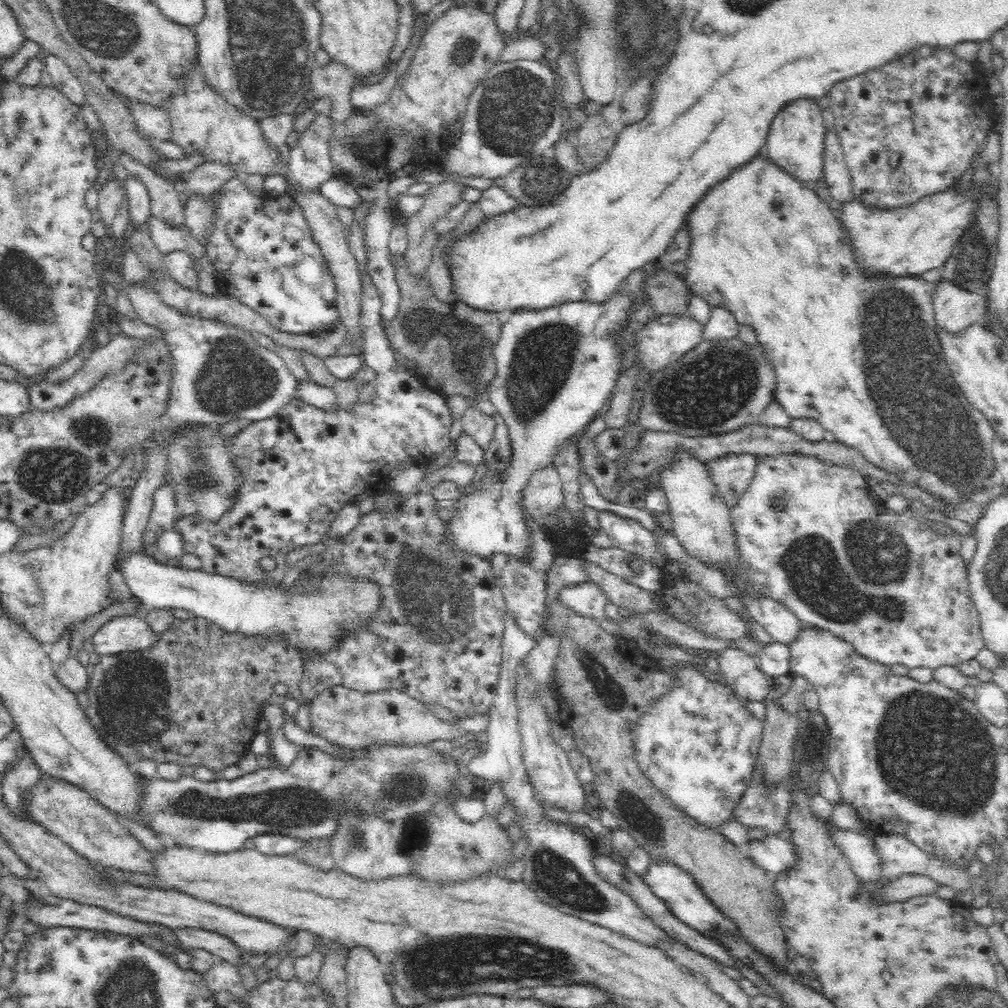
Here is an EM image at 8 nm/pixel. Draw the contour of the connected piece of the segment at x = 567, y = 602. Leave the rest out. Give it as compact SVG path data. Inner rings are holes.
M590 580L578 582L578 584L562 584L558 588L556 601L583 618L590 618L596 622L604 621L606 616L606 604L608 597L602 589Z

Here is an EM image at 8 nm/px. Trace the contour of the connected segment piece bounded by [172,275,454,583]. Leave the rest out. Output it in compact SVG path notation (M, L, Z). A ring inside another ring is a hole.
M362 276L363 283L363 296L361 297L361 323L363 324L363 337L365 338L363 345L363 358L365 365L370 369L373 369L378 373L377 379L374 383L376 387L376 393L374 395L375 399L368 400L368 404L364 404L364 400L359 400L352 404L352 410L346 410L346 407L342 405L335 405L334 409L322 409L316 406L305 404L300 401L297 397L293 397L288 404L284 407L281 407L276 413L275 416L270 416L264 420L254 421L252 423L247 423L242 425L239 433L234 434L234 436L228 438L226 444L226 449L228 449L228 456L230 463L235 466L235 470L239 473L237 477L237 488L232 490L230 494L230 504L228 504L228 510L218 518L218 520L208 520L207 518L201 518L199 514L182 514L174 518L172 522L172 529L182 537L182 550L184 553L194 554L196 558L200 558L202 562L201 569L214 573L221 574L222 576L234 577L238 580L252 583L252 582L265 582L267 579L273 576L275 580L282 580L286 570L288 570L288 554L294 552L296 548L310 548L318 542L327 542L329 540L326 532L329 530L330 524L334 522L338 512L348 506L348 504L354 504L366 500L366 498L372 498L375 496L383 495L384 493L392 492L391 488L391 479L390 473L395 468L398 468L398 465L401 465L403 462L418 462L422 458L427 458L431 463L435 458L440 456L448 446L454 442L450 439L450 427L454 416L450 406L447 405L446 398L440 394L439 391L433 390L427 386L420 377L413 378L410 376L408 371L405 371L395 359L393 354L393 349L390 346L390 341L386 338L386 334L383 332L380 326L381 322L381 296L380 293L375 289L375 286L370 281L370 276ZM264 556L269 556L275 560L275 570L272 573L268 573L263 569L260 569L260 560Z

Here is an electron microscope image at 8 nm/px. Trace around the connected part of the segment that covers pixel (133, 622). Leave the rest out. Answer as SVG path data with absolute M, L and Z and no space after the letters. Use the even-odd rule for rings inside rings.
M125 615L108 620L88 640L94 646L94 652L102 656L146 649L156 637L157 635L150 631L142 616Z

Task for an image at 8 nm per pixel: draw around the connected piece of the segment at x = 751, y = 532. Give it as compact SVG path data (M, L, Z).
M801 452L754 454L754 461L756 461L756 467L752 483L731 510L731 521L742 555L740 570L743 579L749 579L752 584L750 591L760 591L762 596L781 600L791 612L794 612L801 623L814 624L818 628L831 630L836 636L852 643L860 654L889 667L894 664L903 664L910 670L926 667L935 671L942 665L957 666L966 660L972 660L978 651L985 647L981 635L979 612L970 598L967 569L960 556L960 536L957 533L948 535L948 533L938 532L938 528L930 524L930 518L926 518L926 514L922 514L918 508L909 504L904 510L892 510L886 507L880 514L878 514L878 506L874 506L876 512L872 512L870 504L874 504L876 500L868 491L867 478L858 470Z

